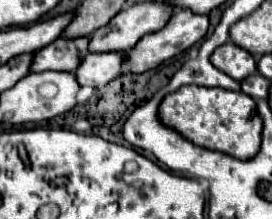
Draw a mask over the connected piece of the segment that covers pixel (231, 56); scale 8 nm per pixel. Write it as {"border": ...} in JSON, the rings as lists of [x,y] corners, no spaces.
{"border":[[[226,42],[216,48],[210,56],[210,62],[238,82],[256,72],[256,58],[232,42]]]}

